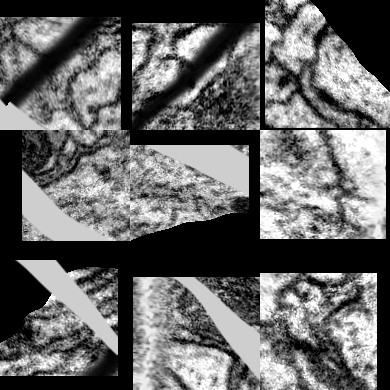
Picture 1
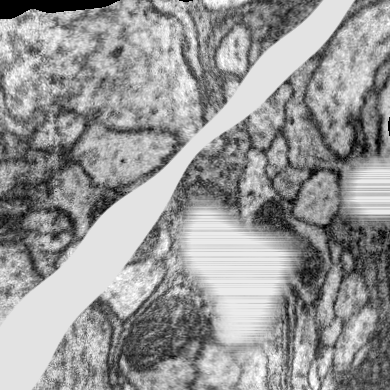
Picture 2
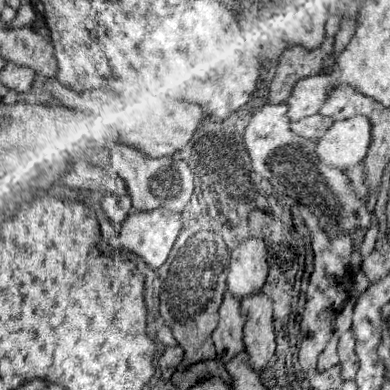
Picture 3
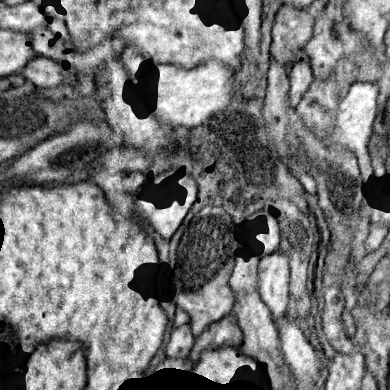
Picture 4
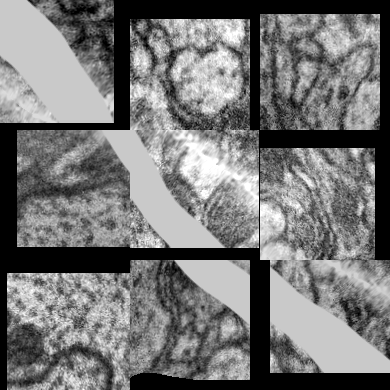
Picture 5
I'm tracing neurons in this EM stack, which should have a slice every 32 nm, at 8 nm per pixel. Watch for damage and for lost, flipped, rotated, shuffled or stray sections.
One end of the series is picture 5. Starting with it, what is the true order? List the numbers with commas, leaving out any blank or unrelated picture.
5, 4, 2, 1, 3

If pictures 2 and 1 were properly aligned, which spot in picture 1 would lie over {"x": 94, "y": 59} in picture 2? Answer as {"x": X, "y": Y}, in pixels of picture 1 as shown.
{"x": 276, "y": 204}

